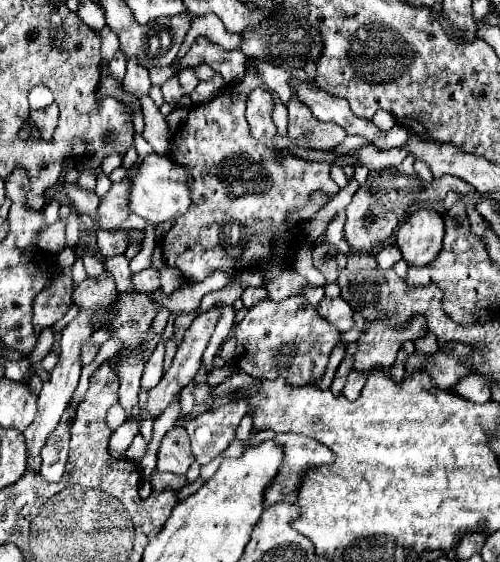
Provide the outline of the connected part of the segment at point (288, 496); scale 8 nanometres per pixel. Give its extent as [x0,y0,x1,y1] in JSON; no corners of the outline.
[265,432,335,506]

